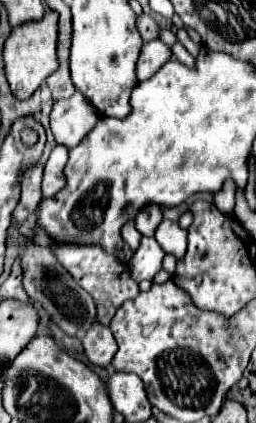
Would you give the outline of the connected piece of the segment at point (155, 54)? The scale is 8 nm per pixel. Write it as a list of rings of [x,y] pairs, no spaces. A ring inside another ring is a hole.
[[[151,40],[151,44],[143,44],[137,60],[137,80],[143,82],[151,78],[169,60],[171,60],[171,48],[167,48],[161,40]]]

